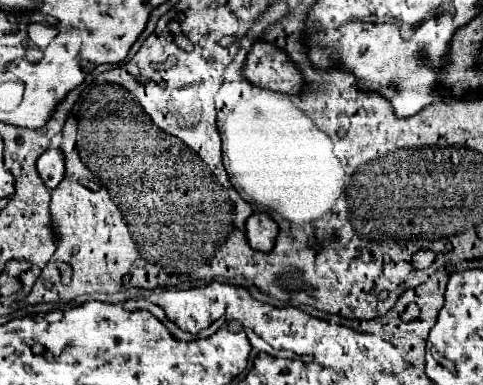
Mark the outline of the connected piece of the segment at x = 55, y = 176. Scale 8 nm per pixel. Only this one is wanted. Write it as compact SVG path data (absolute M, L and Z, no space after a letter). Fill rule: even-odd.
M48 148L36 162L38 174L48 188L56 188L64 178L64 154L60 148Z

